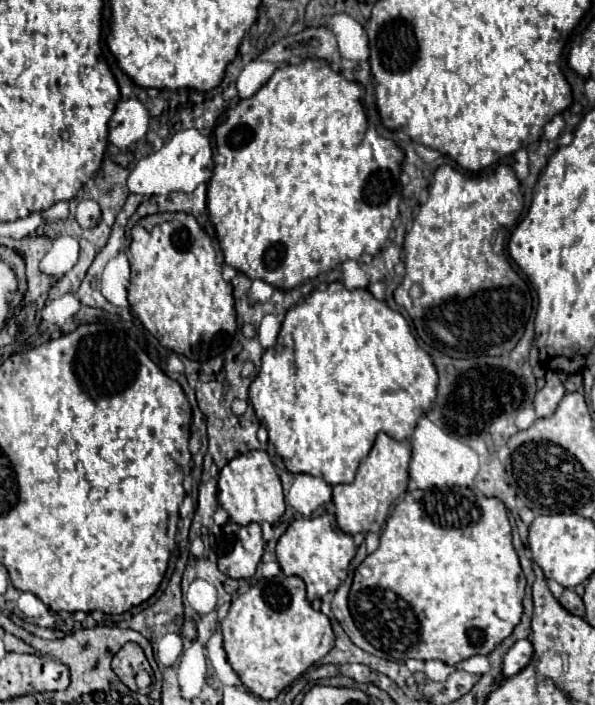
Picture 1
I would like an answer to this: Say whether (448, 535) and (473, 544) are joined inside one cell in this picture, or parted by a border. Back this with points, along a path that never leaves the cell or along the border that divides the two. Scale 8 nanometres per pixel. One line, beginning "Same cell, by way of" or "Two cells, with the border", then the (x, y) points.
Same cell, by way of (459, 542)

